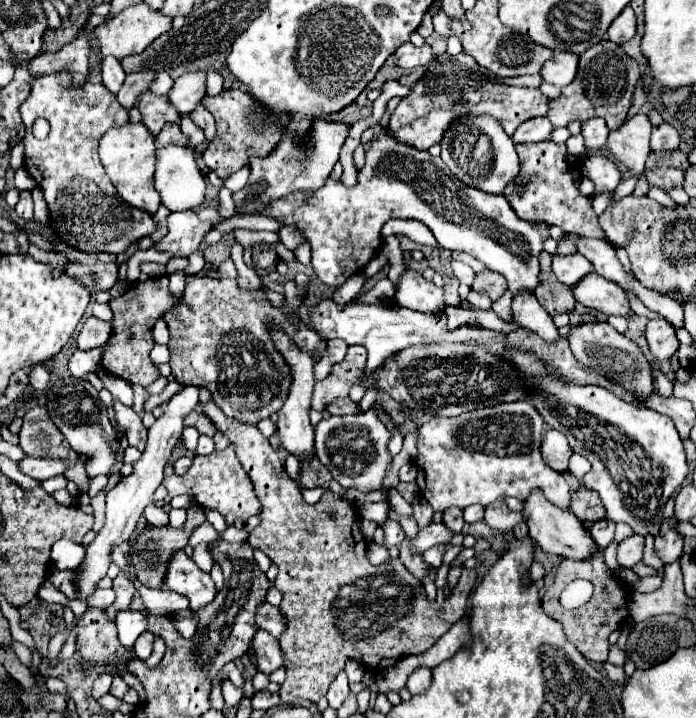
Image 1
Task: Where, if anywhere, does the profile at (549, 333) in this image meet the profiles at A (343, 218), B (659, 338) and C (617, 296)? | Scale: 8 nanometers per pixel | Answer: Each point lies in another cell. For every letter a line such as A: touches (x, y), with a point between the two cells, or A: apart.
A: touches (523, 294)
B: apart
C: apart

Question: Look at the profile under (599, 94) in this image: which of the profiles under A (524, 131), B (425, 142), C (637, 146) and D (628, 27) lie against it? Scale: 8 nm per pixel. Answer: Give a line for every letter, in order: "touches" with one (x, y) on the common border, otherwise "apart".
A: touches (550, 121)
B: touches (548, 108)
C: touches (620, 125)
D: touches (613, 41)

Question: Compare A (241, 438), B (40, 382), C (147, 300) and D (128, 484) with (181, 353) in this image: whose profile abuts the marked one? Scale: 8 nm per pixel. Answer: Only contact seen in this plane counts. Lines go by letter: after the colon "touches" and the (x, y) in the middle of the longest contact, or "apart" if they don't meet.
A: touches (229, 416)
B: apart
C: touches (169, 310)
D: touches (190, 385)

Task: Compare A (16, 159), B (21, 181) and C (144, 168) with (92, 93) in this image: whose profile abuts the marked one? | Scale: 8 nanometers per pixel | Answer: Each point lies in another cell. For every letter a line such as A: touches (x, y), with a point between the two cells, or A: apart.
A: touches (24, 152)
B: touches (30, 175)
C: touches (109, 176)

